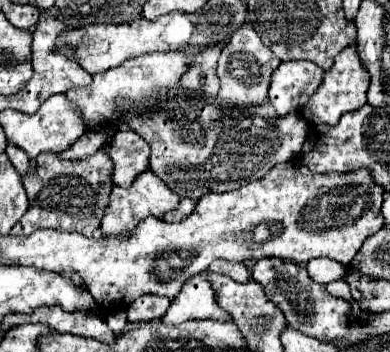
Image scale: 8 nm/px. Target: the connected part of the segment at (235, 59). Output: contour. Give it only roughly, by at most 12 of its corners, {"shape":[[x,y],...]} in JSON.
{"shape":[[239,27],[219,57],[215,103],[265,103],[281,61],[253,27]]}

